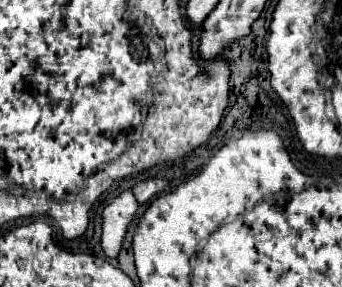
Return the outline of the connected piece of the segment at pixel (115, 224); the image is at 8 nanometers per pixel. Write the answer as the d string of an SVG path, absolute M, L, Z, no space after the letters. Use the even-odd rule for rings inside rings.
M124 190L106 206L102 222L102 250L108 258L116 258L120 254L128 224L136 220L138 208L140 204L134 198L132 190Z

